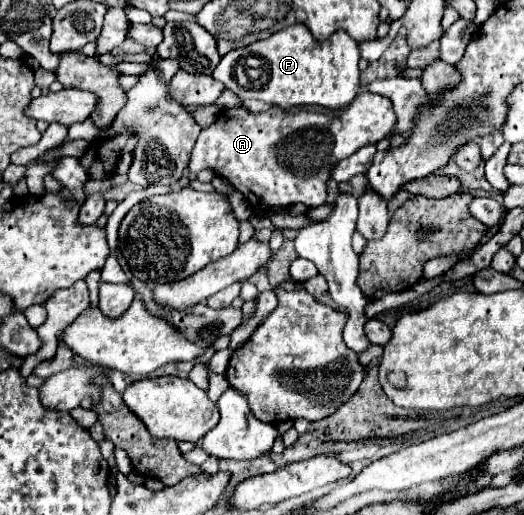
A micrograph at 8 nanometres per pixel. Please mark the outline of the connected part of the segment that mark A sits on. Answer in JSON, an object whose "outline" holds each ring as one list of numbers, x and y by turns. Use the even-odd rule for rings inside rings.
{"outline":[[361,94,349,104,347,108,329,110,318,106,293,107,283,110,279,106,269,108,267,112,247,112,247,108,231,108,223,110,217,118,217,122,205,130,201,130,197,144,191,152,189,170,191,174,197,174,199,170,213,170,215,174,223,176,233,184,235,190,239,190,247,202,255,210,267,210,275,206,293,206,293,204,305,204,309,208,317,208,325,202,327,196,327,180,331,174,333,164,339,160,355,154,359,148,367,144,377,144,383,138,389,138,395,134,397,128,397,116,393,112,393,104,389,98,379,94]]}

